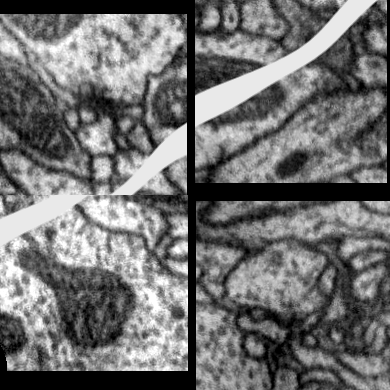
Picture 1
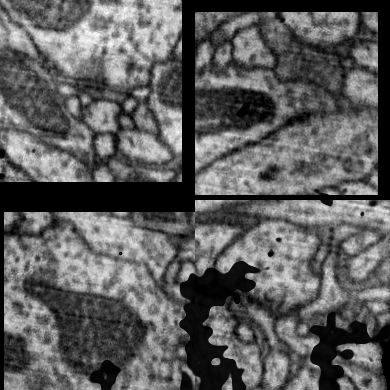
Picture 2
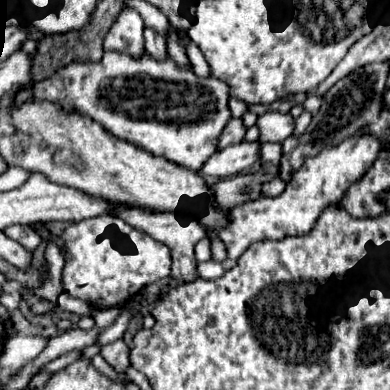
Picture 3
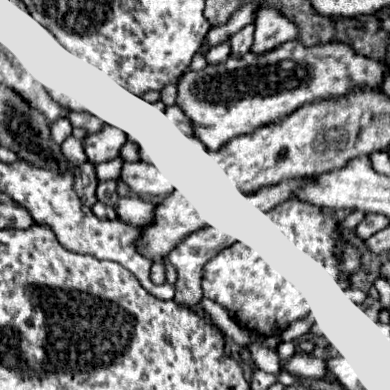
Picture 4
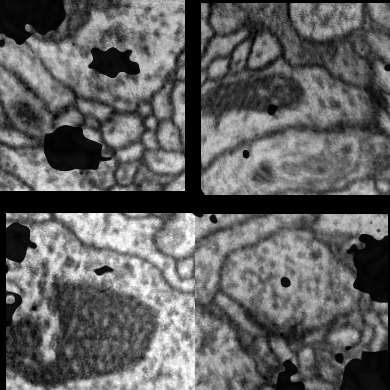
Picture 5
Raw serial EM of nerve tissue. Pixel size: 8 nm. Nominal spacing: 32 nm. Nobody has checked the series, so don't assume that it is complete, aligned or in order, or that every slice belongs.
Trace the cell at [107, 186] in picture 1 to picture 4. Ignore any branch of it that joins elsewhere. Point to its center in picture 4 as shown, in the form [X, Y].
[102, 212]

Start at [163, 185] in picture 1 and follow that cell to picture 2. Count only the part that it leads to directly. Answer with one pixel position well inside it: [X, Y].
[146, 148]

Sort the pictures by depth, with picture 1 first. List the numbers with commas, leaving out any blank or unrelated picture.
1, 2, 3, 4, 5

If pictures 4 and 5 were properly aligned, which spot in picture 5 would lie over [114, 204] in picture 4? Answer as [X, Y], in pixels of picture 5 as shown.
[131, 186]

